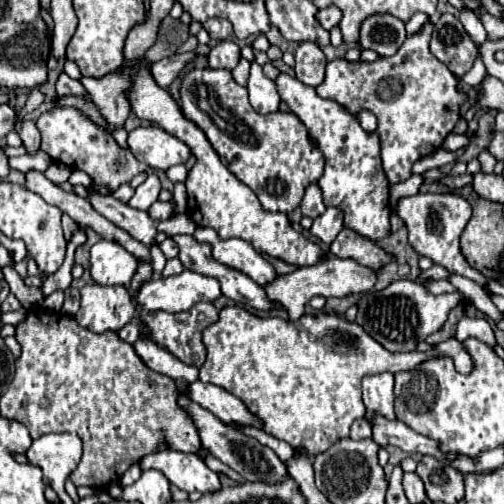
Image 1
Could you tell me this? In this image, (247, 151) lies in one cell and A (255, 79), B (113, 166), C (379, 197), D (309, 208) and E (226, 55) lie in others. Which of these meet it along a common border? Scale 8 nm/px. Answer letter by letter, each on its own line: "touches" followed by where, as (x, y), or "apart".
A: touches (253, 107)
B: apart
C: touches (314, 139)
D: touches (304, 191)
E: touches (220, 68)

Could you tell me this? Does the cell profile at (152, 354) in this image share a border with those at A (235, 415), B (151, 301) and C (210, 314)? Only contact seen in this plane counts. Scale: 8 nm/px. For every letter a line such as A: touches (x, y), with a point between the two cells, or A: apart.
A: touches (190, 382)
B: apart
C: touches (170, 352)

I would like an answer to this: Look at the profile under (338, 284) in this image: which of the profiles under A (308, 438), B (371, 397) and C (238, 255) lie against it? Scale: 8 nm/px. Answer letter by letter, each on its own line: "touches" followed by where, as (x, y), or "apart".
A: touches (296, 319)
B: apart
C: touches (270, 280)

